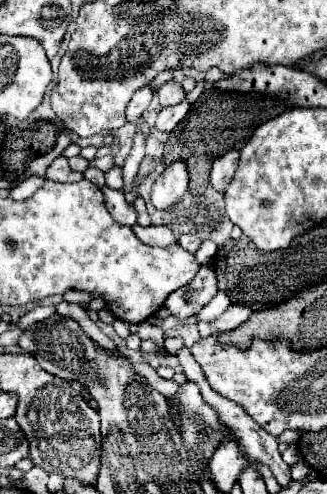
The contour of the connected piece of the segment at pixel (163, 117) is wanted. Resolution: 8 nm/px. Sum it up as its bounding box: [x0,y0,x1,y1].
[155,100,189,132]

